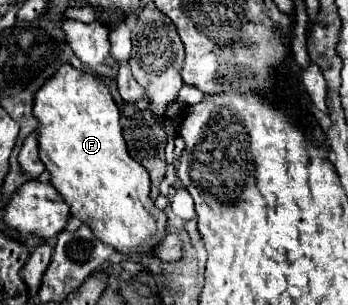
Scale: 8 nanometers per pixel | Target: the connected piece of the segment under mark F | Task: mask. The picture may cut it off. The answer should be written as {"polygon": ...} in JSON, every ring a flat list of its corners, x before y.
{"polygon":[[62,64,58,72,34,94,34,118,38,120,38,154,50,172,52,186,80,218,104,242,126,256,148,254,166,234,166,214,150,198,150,176,142,164,130,158,122,138,120,112,108,86,92,72,80,72]]}

